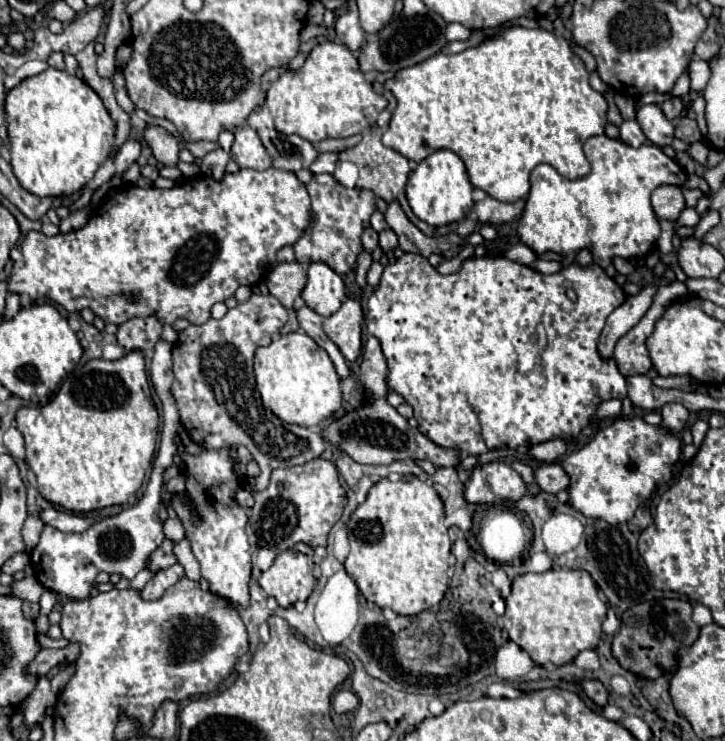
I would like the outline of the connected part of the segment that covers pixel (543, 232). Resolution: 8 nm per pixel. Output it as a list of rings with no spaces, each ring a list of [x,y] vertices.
[[[607,135],[589,137],[583,145],[585,156],[591,163],[591,173],[581,179],[565,179],[559,175],[551,165],[537,165],[531,171],[531,191],[525,203],[525,211],[519,219],[519,239],[523,245],[533,249],[535,253],[563,253],[575,255],[581,249],[589,249],[593,259],[603,269],[611,265],[611,259],[625,257],[625,259],[641,259],[651,249],[655,249],[655,241],[661,233],[659,217],[651,207],[651,193],[661,185],[683,185],[687,181],[685,169],[669,159],[657,145],[641,145],[633,149],[619,139],[609,139]]]

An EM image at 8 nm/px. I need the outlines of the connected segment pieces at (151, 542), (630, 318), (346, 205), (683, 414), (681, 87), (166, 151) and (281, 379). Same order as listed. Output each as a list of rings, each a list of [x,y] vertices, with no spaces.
[[[157,341],[149,369],[155,393],[163,403],[163,431],[161,431],[159,453],[155,457],[153,471],[141,501],[129,509],[123,509],[115,517],[107,517],[93,523],[93,527],[85,529],[83,533],[63,533],[51,525],[45,525],[37,547],[31,551],[31,565],[39,583],[67,599],[87,599],[91,595],[91,587],[95,585],[95,577],[101,571],[107,571],[109,575],[119,573],[125,579],[133,579],[141,569],[147,567],[149,553],[153,553],[165,539],[163,527],[159,523],[163,473],[173,465],[173,459],[179,449],[175,441],[179,429],[179,411],[171,395],[171,383],[173,383],[171,349],[173,349],[171,343]]]
[[[655,283],[647,285],[639,295],[629,295],[625,299],[625,303],[609,315],[609,319],[605,323],[605,329],[599,337],[599,345],[597,345],[597,351],[599,351],[601,359],[611,359],[613,357],[613,349],[615,349],[617,339],[621,339],[631,327],[635,327],[639,323],[639,319],[651,307],[655,293],[657,293],[657,285]]]
[[[325,173],[313,175],[309,185],[305,187],[311,199],[311,225],[293,243],[295,257],[303,267],[315,261],[323,261],[333,271],[343,275],[355,265],[357,255],[363,251],[361,233],[365,227],[369,227],[369,217],[375,211],[375,195],[367,189],[347,189],[341,183],[337,183],[333,175]]]
[[[667,403],[661,409],[661,415],[663,415],[663,427],[669,427],[673,433],[683,431],[689,419],[689,411],[681,403]]]
[[[685,69],[683,71],[683,75],[677,79],[677,83],[675,83],[673,89],[671,90],[672,97],[681,97],[686,95],[690,90],[690,79],[689,79],[689,71]]]
[[[147,125],[147,129],[143,131],[143,137],[145,137],[147,145],[151,147],[153,157],[155,157],[159,163],[163,163],[163,165],[167,165],[167,167],[175,167],[175,165],[177,165],[181,147],[179,147],[177,139],[175,139],[171,133],[167,133],[167,131],[165,131],[163,127],[159,127],[159,125]]]
[[[301,331],[283,335],[267,347],[259,347],[255,353],[255,377],[263,407],[271,409],[285,423],[313,427],[341,407],[341,383],[333,361],[325,349]]]

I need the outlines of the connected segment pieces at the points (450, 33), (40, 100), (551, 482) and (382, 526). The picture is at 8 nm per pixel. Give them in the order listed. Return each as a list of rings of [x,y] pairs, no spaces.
[[[451,23],[451,25],[447,25],[445,37],[447,37],[447,41],[467,41],[471,37],[471,31],[459,23]]]
[[[47,67],[43,73],[23,79],[7,93],[5,113],[11,145],[11,165],[15,177],[33,195],[59,197],[77,193],[93,179],[97,167],[111,155],[115,141],[115,123],[111,115],[107,113],[99,95],[85,81],[75,75],[69,75],[67,71]]]
[[[547,463],[547,465],[539,465],[535,469],[535,483],[539,483],[539,487],[547,493],[557,493],[567,489],[567,475],[563,471],[563,467],[559,463]]]
[[[381,479],[371,487],[365,503],[359,505],[349,519],[349,531],[353,537],[351,551],[345,559],[345,571],[353,577],[361,595],[369,603],[375,603],[379,609],[393,609],[397,615],[419,615],[421,611],[437,605],[443,599],[449,587],[447,559],[451,549],[443,519],[443,501],[429,481],[411,479],[393,483],[389,479]]]

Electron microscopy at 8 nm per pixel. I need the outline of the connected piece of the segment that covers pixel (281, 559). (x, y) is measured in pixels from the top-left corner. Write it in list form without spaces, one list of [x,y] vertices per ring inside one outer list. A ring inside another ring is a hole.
[[[293,549],[283,551],[261,575],[259,585],[267,595],[275,597],[281,607],[305,601],[315,587],[313,559]]]

